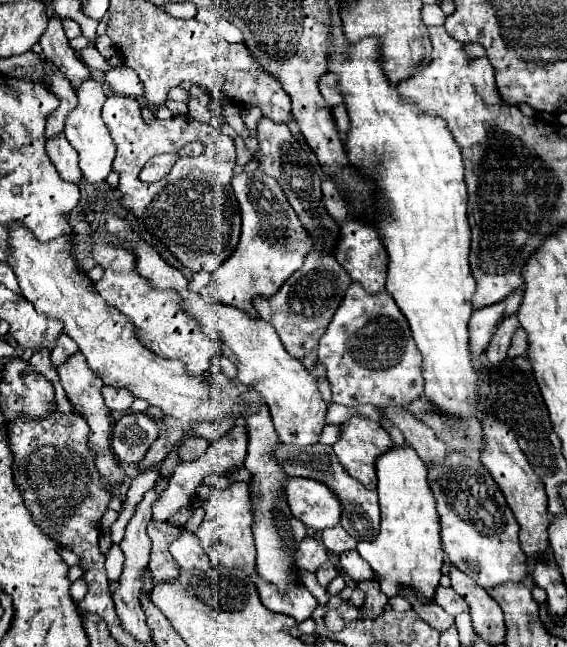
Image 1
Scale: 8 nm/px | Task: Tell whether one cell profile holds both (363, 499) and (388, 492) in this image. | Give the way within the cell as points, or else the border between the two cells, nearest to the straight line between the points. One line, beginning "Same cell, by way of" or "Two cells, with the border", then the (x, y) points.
Two cells, with the border (358, 543), (362, 541), (373, 541), (377, 537), (377, 534), (379, 533), (380, 504), (378, 501), (378, 492), (376, 490)

